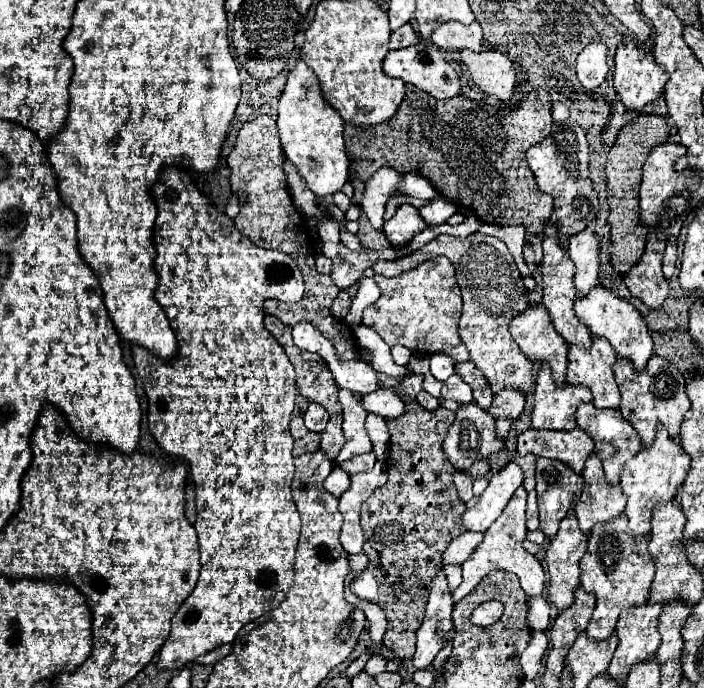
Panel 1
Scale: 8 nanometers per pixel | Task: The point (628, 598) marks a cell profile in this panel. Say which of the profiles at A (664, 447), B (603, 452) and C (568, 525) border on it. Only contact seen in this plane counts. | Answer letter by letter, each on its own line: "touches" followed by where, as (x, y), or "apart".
A: touches (630, 529)
B: apart
C: touches (580, 560)

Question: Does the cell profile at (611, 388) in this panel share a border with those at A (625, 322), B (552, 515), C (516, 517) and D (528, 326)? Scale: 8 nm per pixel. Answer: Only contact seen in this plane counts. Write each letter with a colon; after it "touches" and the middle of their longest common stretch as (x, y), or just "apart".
A: touches (609, 342)
B: apart
C: apart
D: touches (567, 364)

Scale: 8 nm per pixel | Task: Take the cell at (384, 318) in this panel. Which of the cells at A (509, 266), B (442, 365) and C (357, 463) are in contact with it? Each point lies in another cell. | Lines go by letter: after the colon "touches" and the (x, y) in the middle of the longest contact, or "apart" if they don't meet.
A: touches (456, 283)
B: touches (446, 353)
C: apart

